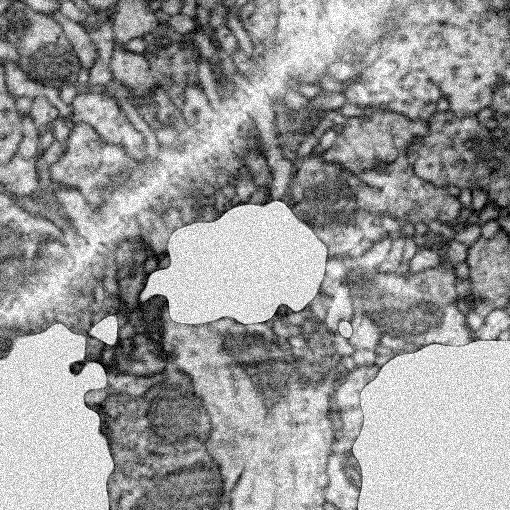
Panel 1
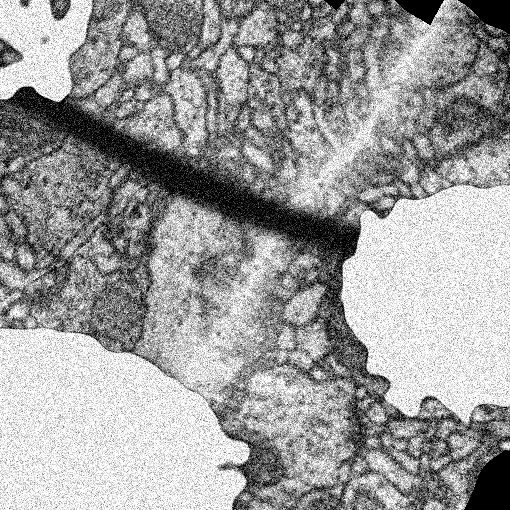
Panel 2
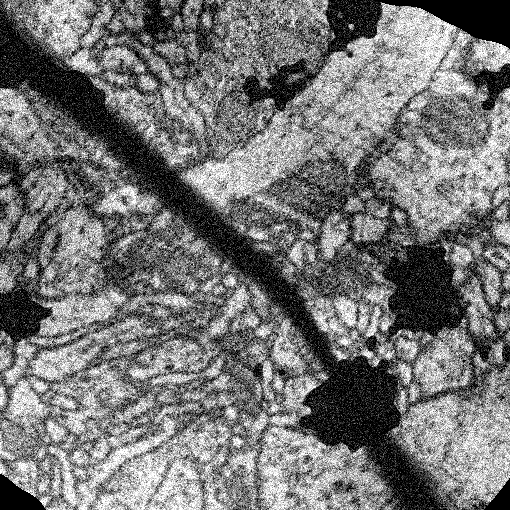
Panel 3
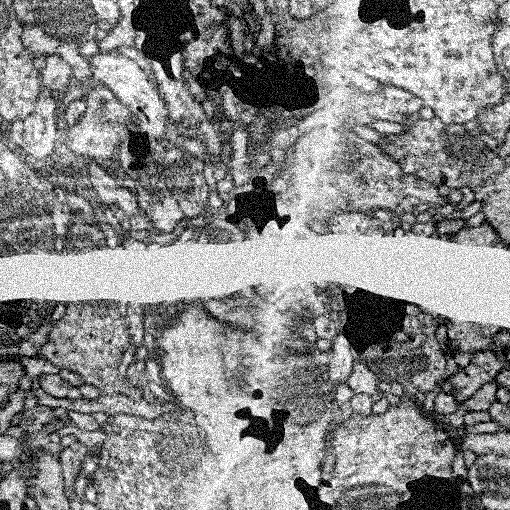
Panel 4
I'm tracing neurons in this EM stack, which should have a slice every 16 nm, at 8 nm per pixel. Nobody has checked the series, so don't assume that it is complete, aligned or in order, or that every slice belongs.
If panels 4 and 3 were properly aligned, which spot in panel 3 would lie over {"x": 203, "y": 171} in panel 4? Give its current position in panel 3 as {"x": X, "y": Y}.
{"x": 201, "y": 285}

